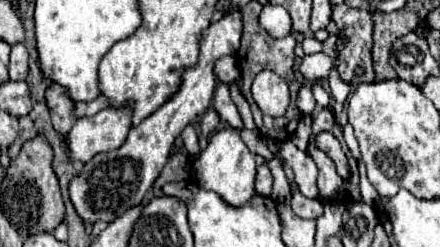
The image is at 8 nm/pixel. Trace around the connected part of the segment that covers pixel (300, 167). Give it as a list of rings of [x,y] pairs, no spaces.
[[[284,140],[280,144],[280,158],[283,162],[288,162],[292,166],[294,172],[294,180],[300,192],[306,198],[316,200],[318,198],[318,186],[316,186],[316,164],[312,162],[312,158],[306,152],[300,152],[292,140]]]

